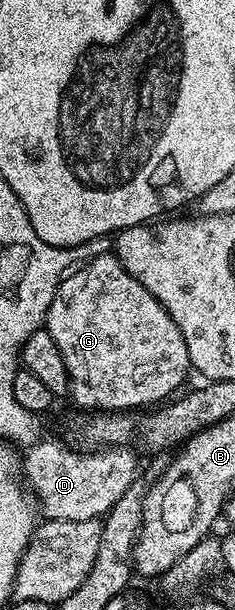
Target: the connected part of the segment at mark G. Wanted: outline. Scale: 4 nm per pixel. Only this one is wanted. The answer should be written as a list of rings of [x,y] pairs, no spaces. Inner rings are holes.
[[[113,254],[86,260],[62,279],[43,327],[51,334],[55,346],[59,346],[59,354],[67,366],[68,399],[73,399],[89,414],[141,410],[168,401],[191,372],[187,344],[183,342],[183,334],[179,334],[179,326],[171,322],[161,303],[123,270]]]

